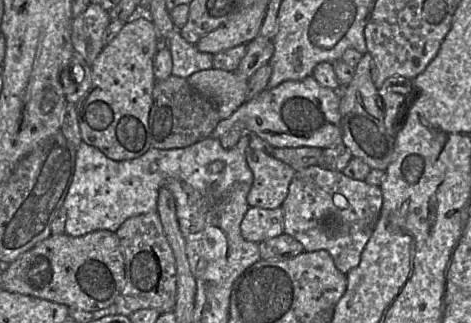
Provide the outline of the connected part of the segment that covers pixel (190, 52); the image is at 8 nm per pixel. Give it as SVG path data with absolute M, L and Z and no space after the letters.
M179 29L168 36L167 46L172 55L172 74L175 76L186 79L195 72L213 68L214 55L199 51L181 36Z

